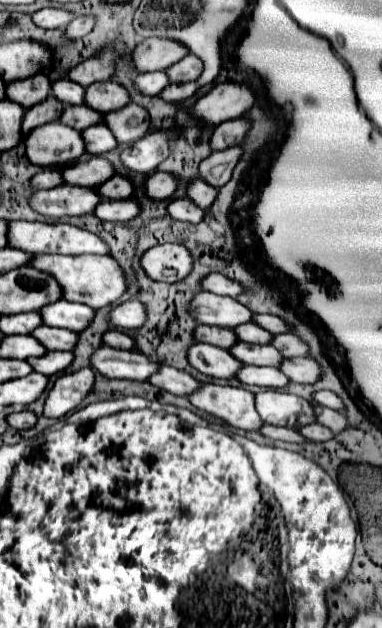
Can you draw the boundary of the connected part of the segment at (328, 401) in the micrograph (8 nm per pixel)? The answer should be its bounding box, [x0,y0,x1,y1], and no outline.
[315,391,345,411]

